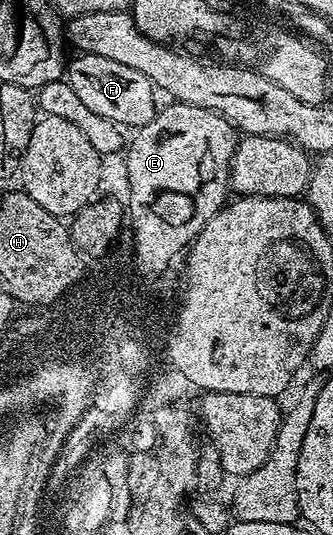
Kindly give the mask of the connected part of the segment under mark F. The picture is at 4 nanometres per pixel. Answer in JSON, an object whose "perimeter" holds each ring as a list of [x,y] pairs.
{"perimeter":[[[78,53],[74,58],[69,58],[65,66],[64,79],[91,111],[96,111],[96,115],[104,115],[104,119],[114,121],[117,125],[139,127],[148,124],[155,117],[154,85],[148,79],[148,75],[140,75],[140,71],[124,67],[124,63],[116,63],[100,55]]]}

